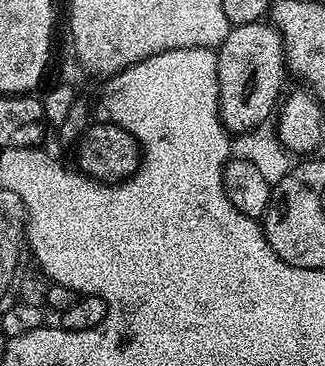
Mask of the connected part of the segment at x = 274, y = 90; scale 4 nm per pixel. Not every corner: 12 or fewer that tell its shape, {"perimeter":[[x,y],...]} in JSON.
{"perimeter":[[271,21],[232,26],[216,50],[229,135],[269,121],[286,79]]}

